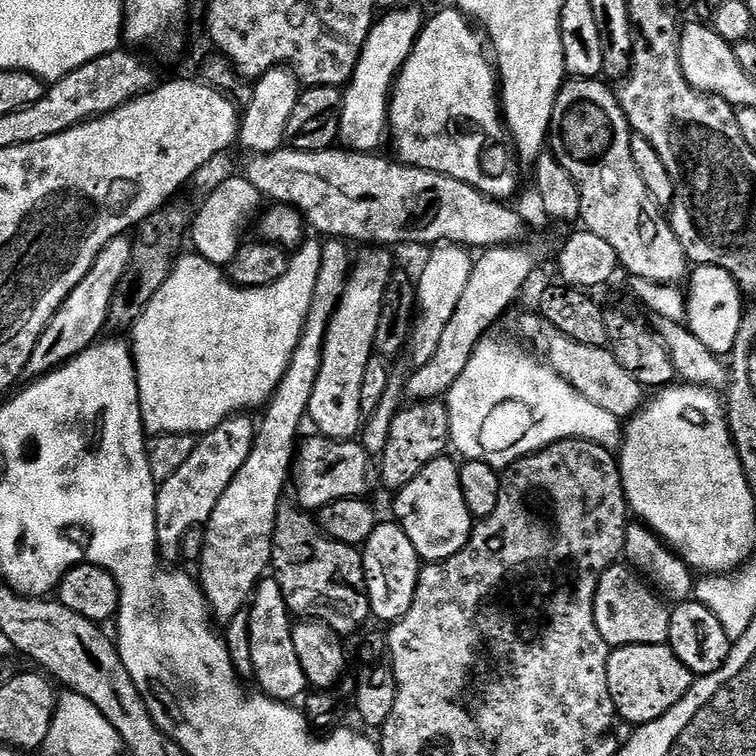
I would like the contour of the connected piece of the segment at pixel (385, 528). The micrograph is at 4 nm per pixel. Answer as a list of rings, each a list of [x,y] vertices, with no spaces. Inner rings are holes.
[[[377,523],[374,534],[370,534],[362,546],[372,616],[387,622],[401,620],[410,610],[415,602],[422,571],[422,561],[414,548],[414,542],[410,542],[401,524],[391,523]]]

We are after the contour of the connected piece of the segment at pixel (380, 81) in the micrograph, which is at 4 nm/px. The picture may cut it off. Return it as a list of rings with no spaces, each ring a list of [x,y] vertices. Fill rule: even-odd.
[[[401,6],[388,11],[373,23],[370,34],[362,46],[362,54],[358,58],[358,66],[354,70],[351,80],[343,89],[344,94],[344,114],[340,118],[339,143],[345,149],[354,152],[375,153],[380,143],[385,143],[388,126],[388,106],[392,99],[392,90],[397,77],[404,69],[404,63],[410,58],[410,54],[416,45],[416,39],[420,36],[420,31],[424,29],[426,23],[425,13],[420,13],[416,8]]]

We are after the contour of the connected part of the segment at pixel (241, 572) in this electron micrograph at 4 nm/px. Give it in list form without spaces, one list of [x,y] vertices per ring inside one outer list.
[[[332,238],[324,244],[324,253],[322,254],[322,270],[318,270],[318,286],[314,288],[314,298],[310,304],[310,314],[306,320],[306,326],[304,327],[304,334],[300,339],[300,344],[296,347],[294,352],[294,358],[284,377],[282,382],[276,388],[275,394],[272,395],[271,400],[268,401],[266,407],[263,409],[264,421],[259,421],[258,431],[256,433],[256,441],[254,446],[250,450],[250,458],[246,458],[246,462],[242,466],[242,470],[238,470],[238,474],[230,482],[230,486],[222,494],[222,498],[218,500],[218,506],[214,510],[214,514],[207,522],[204,528],[204,549],[200,555],[198,561],[198,567],[200,567],[200,574],[198,573],[198,581],[202,588],[204,589],[204,594],[208,599],[209,606],[212,611],[213,617],[217,621],[224,620],[223,622],[231,622],[241,615],[240,611],[247,609],[249,607],[250,601],[253,599],[254,593],[256,591],[256,585],[260,583],[261,580],[265,579],[266,573],[269,571],[270,565],[272,563],[272,535],[276,529],[276,516],[280,513],[282,507],[282,501],[280,499],[284,496],[284,487],[289,487],[290,484],[290,473],[294,468],[294,457],[298,451],[298,439],[296,440],[296,435],[300,432],[300,427],[303,426],[304,420],[306,424],[306,417],[308,416],[308,407],[310,406],[310,400],[314,394],[314,388],[318,382],[318,374],[320,373],[320,367],[323,364],[324,358],[324,341],[328,338],[328,324],[332,321],[332,316],[336,312],[336,307],[340,305],[340,299],[344,297],[344,293],[348,290],[348,282],[354,271],[354,259],[348,253],[349,245],[345,241],[339,238]]]

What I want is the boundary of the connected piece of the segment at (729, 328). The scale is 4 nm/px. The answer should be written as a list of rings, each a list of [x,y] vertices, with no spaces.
[[[713,264],[699,265],[691,273],[691,280],[692,285],[687,285],[686,288],[688,298],[686,324],[714,356],[727,357],[734,346],[734,340],[738,335],[746,309],[745,297],[740,291],[740,286],[727,269]]]

